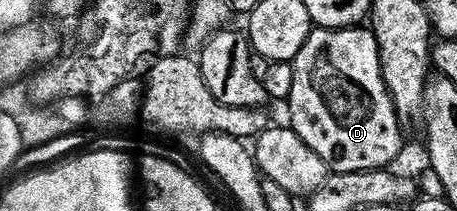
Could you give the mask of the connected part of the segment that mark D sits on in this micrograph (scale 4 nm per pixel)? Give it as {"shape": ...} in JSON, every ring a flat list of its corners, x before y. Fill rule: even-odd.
{"shape":[[361,24,310,29,292,64,295,80,287,99,287,122,299,140,334,174,388,167,401,150,403,131,383,80,372,29]]}

